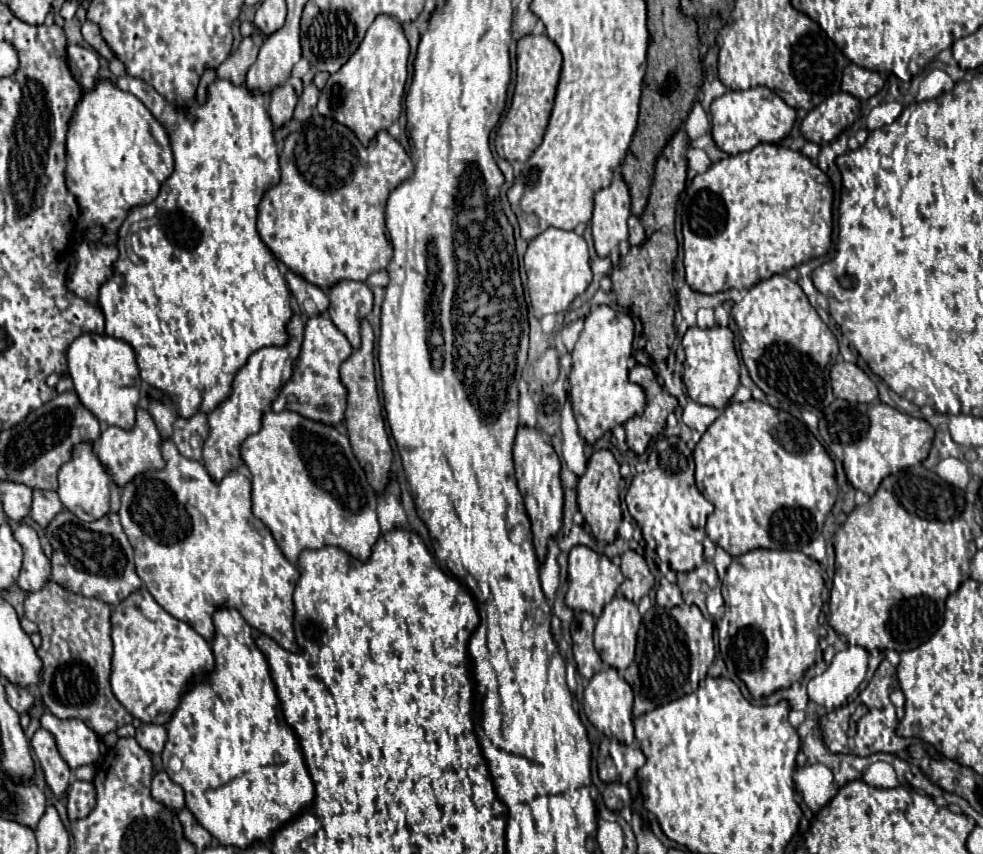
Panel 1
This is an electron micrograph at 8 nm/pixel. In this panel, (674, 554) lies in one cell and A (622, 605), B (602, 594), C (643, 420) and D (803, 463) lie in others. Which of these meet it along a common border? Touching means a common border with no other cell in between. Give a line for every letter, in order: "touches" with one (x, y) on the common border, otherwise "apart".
A: apart
B: apart
C: touches (650, 442)
D: touches (701, 494)

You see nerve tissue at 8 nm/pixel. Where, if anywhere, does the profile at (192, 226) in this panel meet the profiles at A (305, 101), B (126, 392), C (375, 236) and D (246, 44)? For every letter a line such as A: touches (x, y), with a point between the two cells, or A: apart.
A: apart
B: touches (134, 353)
C: touches (257, 212)
D: touches (231, 80)

